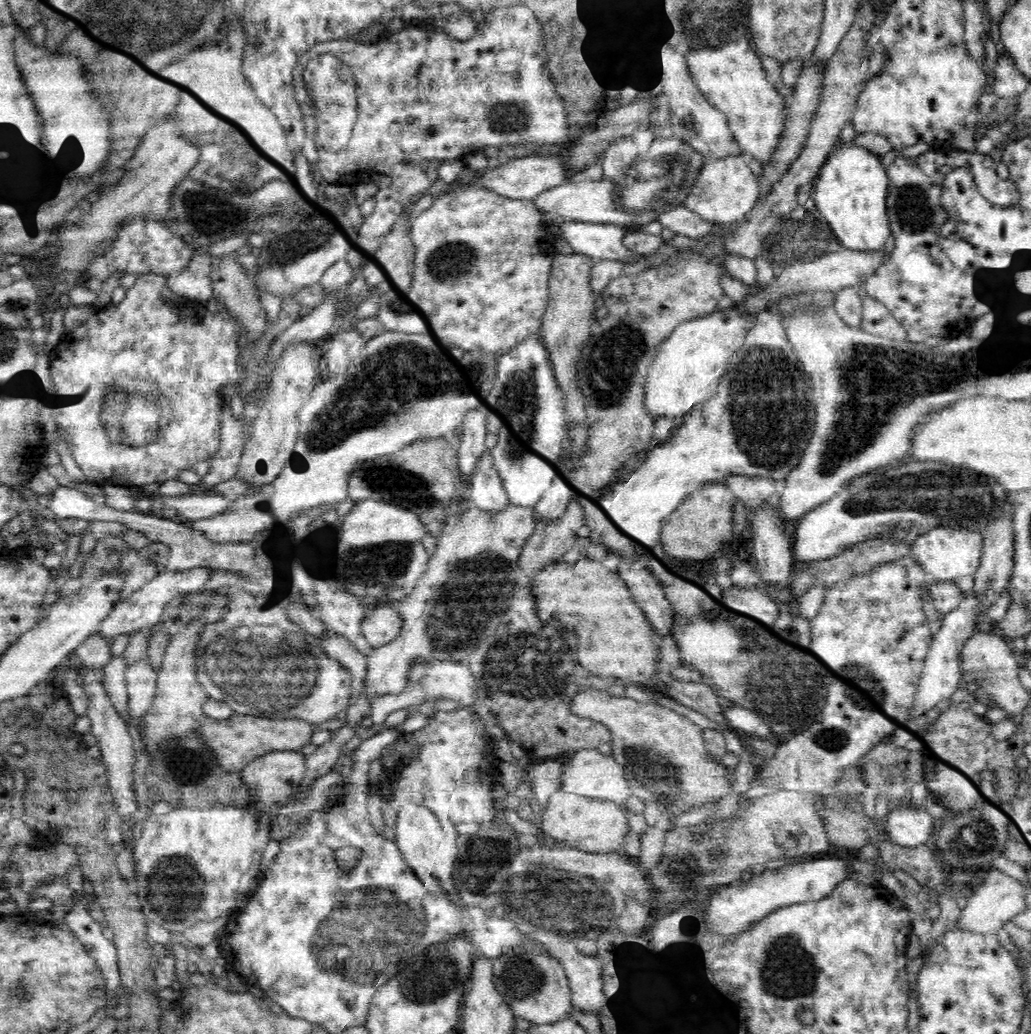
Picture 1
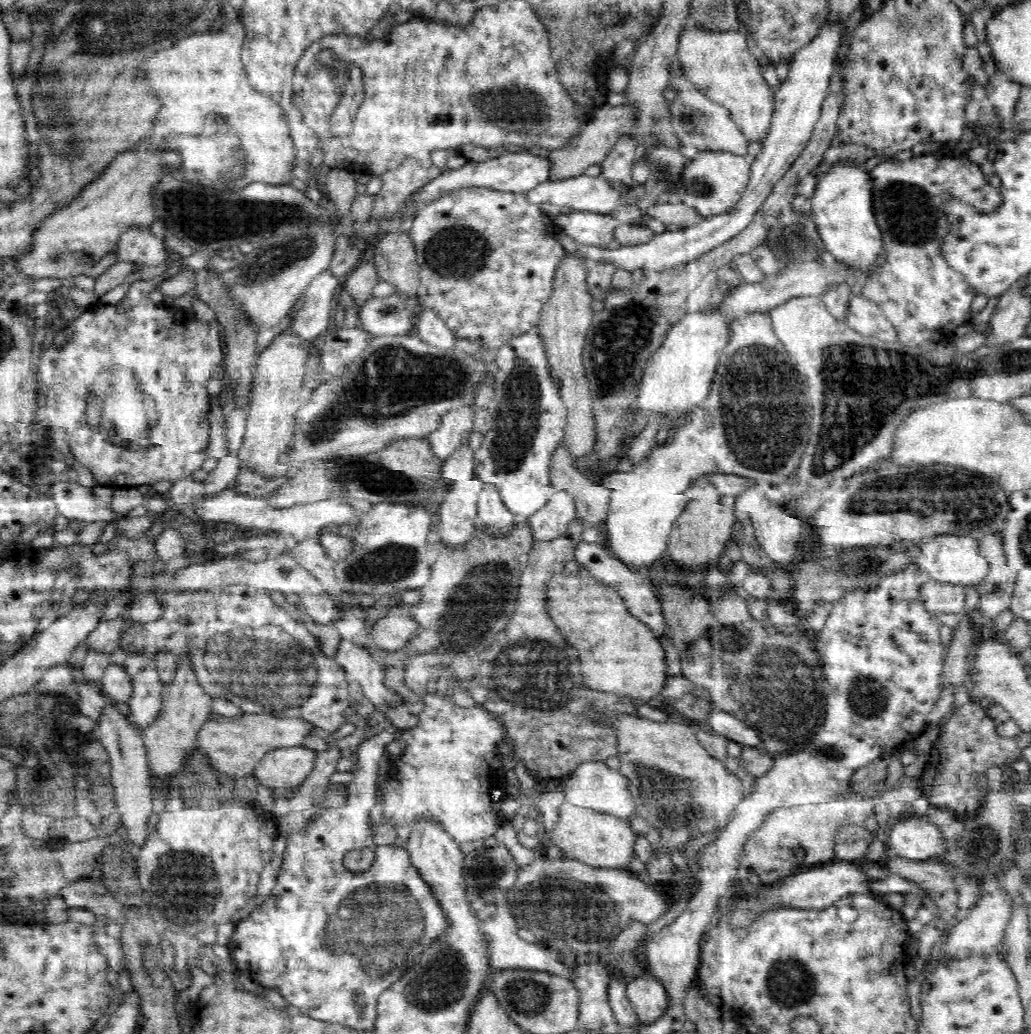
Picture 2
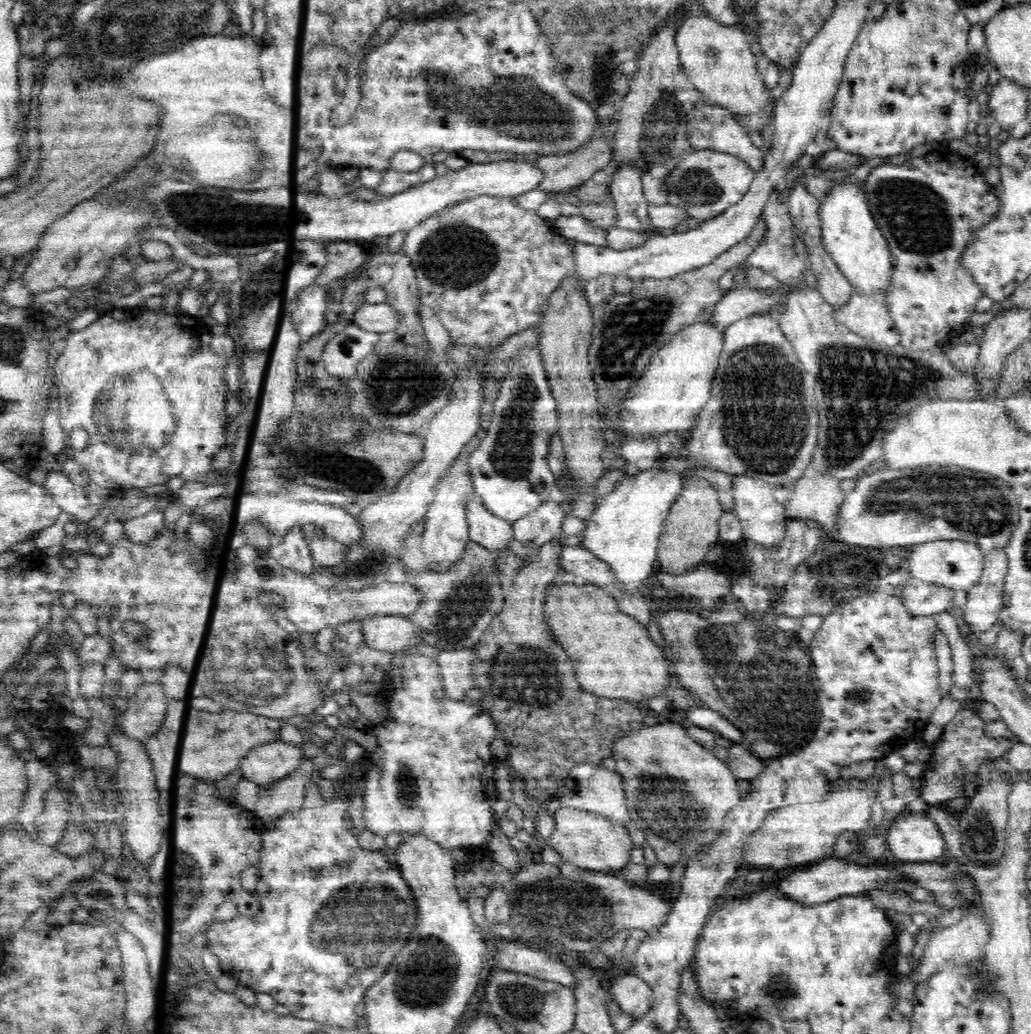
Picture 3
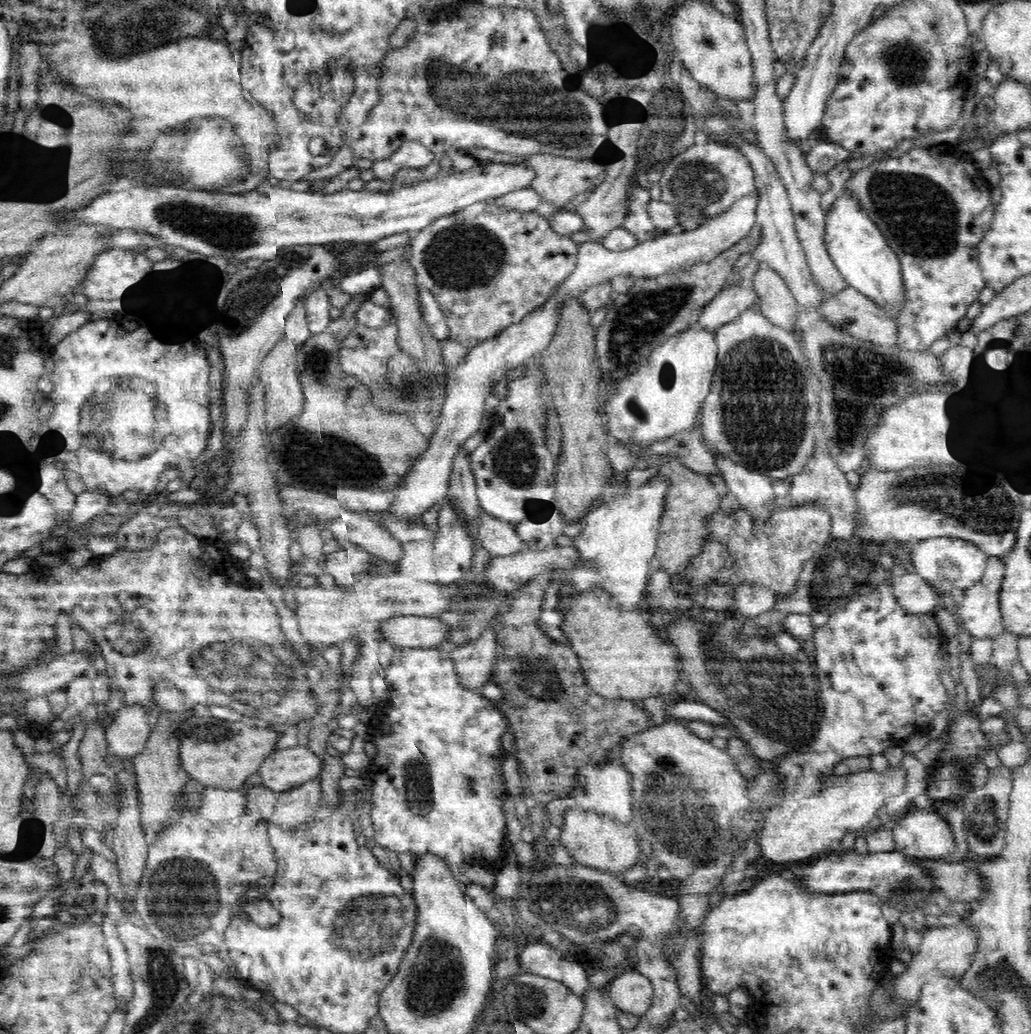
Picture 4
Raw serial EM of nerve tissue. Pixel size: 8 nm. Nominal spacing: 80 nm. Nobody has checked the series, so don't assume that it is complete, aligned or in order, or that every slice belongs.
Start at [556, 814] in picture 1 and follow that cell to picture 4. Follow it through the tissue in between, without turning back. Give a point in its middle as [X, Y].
[593, 840]

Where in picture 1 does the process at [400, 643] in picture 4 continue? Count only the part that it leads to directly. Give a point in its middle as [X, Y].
[382, 624]

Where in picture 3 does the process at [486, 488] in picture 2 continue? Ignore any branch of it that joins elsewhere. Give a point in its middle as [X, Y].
[492, 533]

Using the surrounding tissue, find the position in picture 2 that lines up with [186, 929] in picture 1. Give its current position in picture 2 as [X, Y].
[194, 926]

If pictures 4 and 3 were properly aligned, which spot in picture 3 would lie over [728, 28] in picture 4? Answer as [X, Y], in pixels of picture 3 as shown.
[727, 33]

